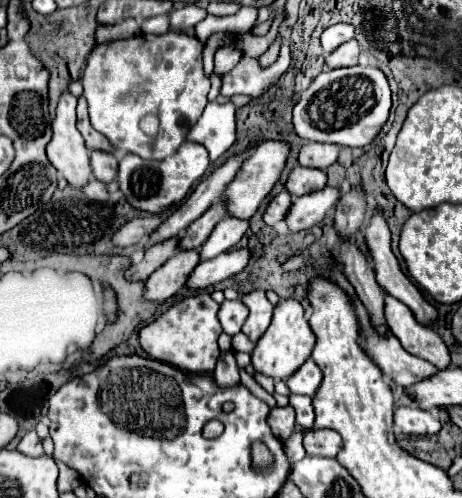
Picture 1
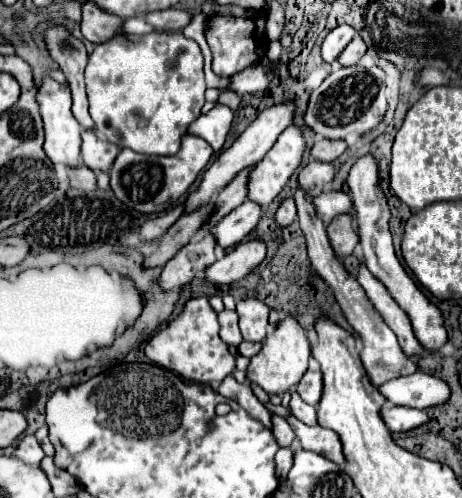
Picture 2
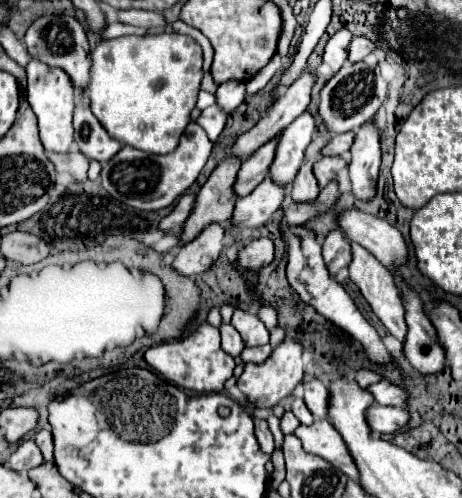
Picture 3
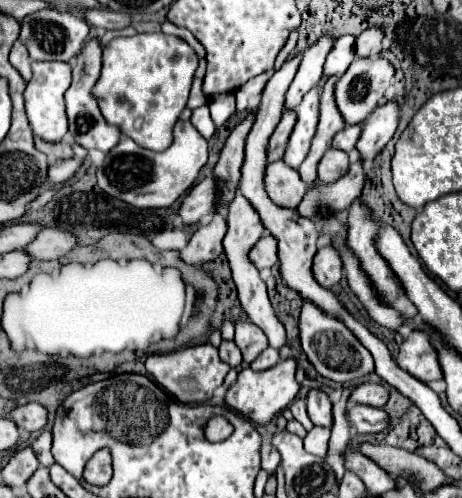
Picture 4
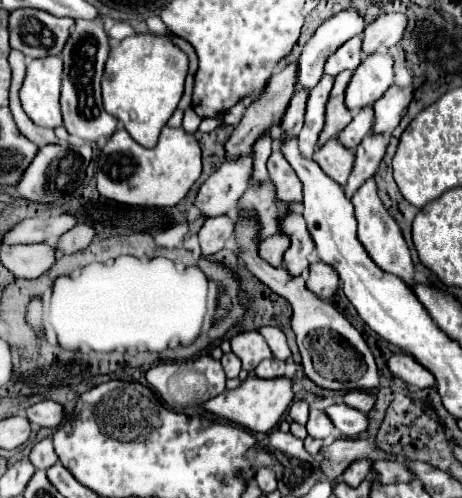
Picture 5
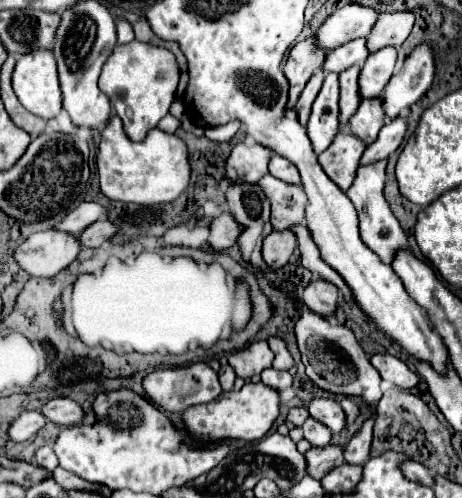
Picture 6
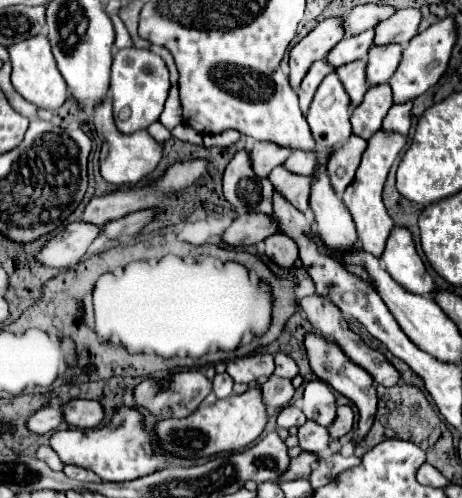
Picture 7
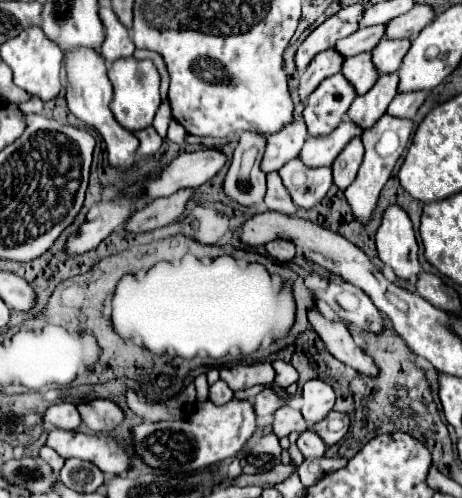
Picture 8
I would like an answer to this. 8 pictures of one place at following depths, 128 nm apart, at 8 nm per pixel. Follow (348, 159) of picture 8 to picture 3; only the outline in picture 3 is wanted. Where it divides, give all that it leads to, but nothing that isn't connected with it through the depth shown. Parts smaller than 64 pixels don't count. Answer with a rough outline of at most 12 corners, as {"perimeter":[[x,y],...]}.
{"perimeter":[[322,156],[314,164],[320,188],[336,178],[348,162],[340,156]]}

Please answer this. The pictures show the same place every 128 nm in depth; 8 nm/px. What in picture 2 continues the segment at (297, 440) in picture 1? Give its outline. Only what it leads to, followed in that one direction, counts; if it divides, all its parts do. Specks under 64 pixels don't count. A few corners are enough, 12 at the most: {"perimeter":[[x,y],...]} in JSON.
{"perimeter":[[292,448],[278,450],[276,478],[284,480],[292,466]]}

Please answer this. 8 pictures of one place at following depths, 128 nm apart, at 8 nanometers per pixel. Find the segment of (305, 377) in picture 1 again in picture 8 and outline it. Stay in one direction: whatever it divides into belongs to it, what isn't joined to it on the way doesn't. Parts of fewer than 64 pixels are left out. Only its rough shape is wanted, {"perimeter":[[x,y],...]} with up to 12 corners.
{"perimeter":[[310,430],[296,444],[304,458],[320,458],[326,444]]}

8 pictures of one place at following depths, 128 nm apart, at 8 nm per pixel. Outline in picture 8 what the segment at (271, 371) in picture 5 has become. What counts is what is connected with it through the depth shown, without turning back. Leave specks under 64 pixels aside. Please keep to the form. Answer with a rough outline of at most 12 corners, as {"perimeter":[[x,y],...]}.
{"perimeter":[[272,388],[254,398],[256,416],[274,414],[282,402]]}

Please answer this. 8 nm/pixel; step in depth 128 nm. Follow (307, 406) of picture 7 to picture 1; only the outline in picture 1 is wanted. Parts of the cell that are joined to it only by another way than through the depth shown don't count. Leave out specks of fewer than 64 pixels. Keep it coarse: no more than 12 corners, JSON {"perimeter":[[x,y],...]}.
{"perimeter":[[398,406],[394,424],[404,434],[436,434],[438,416]]}

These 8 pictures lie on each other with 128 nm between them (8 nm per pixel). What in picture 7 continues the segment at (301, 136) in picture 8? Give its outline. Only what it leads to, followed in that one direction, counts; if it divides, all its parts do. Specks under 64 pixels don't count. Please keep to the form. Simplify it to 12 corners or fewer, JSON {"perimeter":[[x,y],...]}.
{"perimeter":[[256,142],[250,150],[252,168],[268,176],[292,154],[292,148]]}

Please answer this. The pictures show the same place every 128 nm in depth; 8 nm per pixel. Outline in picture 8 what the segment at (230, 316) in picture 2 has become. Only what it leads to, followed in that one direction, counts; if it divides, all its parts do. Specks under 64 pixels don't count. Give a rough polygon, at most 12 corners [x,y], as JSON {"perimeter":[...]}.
{"perimeter":[[222,380],[210,386],[208,400],[224,404],[234,398],[234,392]]}

